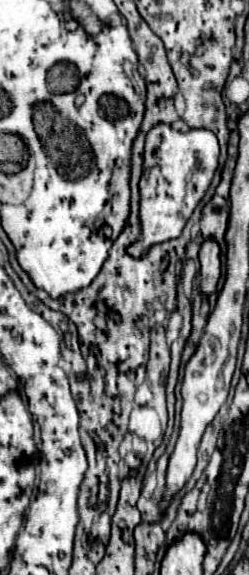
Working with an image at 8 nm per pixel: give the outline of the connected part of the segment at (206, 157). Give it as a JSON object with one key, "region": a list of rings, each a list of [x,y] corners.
{"region":[[[158,124],[146,134],[144,170],[140,178],[140,252],[152,244],[166,242],[182,234],[188,218],[204,198],[218,170],[218,156],[218,138],[206,130],[178,132],[168,124]]]}

